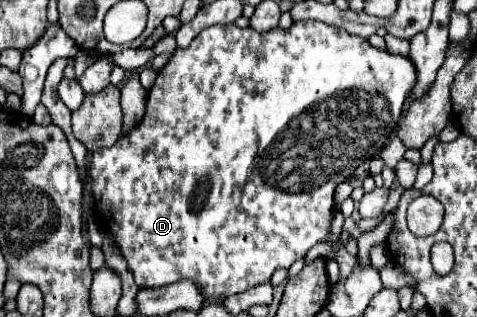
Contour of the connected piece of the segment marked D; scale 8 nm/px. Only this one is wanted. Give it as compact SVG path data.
M298 21L294 23L290 29L272 29L272 31L266 31L266 33L258 33L250 27L246 29L240 29L236 25L214 25L210 29L204 29L192 43L190 47L186 49L176 49L174 55L168 59L168 63L160 69L158 77L156 77L156 83L152 85L152 89L148 91L148 101L146 101L146 115L142 117L142 121L130 131L130 133L122 133L120 139L112 145L112 147L102 147L102 149L96 149L92 151L90 155L90 165L88 165L88 179L90 179L90 187L92 187L92 195L96 199L96 205L98 205L98 211L110 211L110 221L106 221L106 231L112 235L120 255L126 259L132 275L134 275L134 281L140 289L146 289L146 287L164 287L164 285L172 285L172 283L178 283L182 279L190 279L194 281L194 285L200 289L202 297L204 299L214 299L214 297L230 297L234 293L240 293L240 291L246 291L250 287L256 287L256 285L262 285L262 283L268 283L272 273L276 269L288 269L292 263L296 263L298 259L302 259L316 243L324 241L328 235L330 235L330 225L332 225L332 209L334 209L334 201L332 201L332 195L334 195L334 189L346 181L360 165L366 165L370 163L374 157L378 157L378 153L382 151L382 147L390 141L390 137L394 135L396 127L398 127L398 121L400 121L400 115L402 115L402 109L404 109L404 103L408 99L408 95L412 93L416 85L416 65L412 63L410 57L404 57L404 55L394 55L386 49L376 49L372 47L366 39L362 37L350 37L346 31L334 27L334 25L326 25L322 21Z

